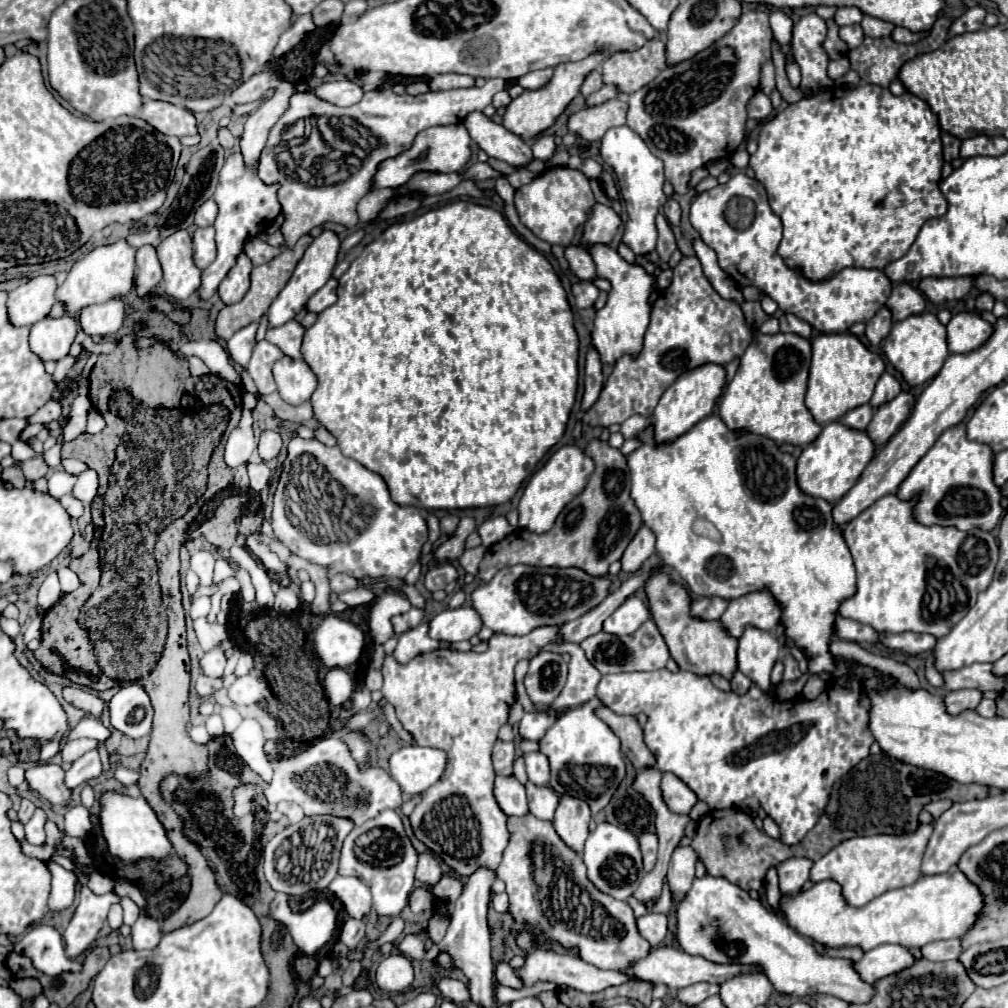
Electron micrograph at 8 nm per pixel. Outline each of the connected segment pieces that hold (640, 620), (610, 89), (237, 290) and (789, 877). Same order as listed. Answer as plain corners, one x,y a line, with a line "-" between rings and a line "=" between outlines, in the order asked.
631,595
625,603
603,623
603,631
611,635
633,635
647,619
651,619
647,605
=
603,85
599,91
595,91
595,95
591,95
587,99
587,105
599,105
599,103
605,103
609,99
615,99
619,97
619,91
615,85
=
241,253
237,257
237,263
233,265
233,269
227,273
227,277
219,285
219,297
225,305
233,305
245,297
245,293
249,291
251,269
253,269
251,261
247,259
245,253
=
791,857
791,859
783,861
777,867
781,893
791,895
791,893
799,891
809,881
811,867
813,867
813,861
811,859
805,859
805,857

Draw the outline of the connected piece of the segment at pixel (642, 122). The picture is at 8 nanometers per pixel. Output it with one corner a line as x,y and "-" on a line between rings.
745,11
737,25
709,49
675,67
667,67
649,85
629,95
627,125
639,133
651,153
665,163
665,177
671,181
675,193
687,193
687,177
697,167
707,165
711,159
729,159
741,145
747,123
745,105
759,91
761,67
771,59
771,35
767,13

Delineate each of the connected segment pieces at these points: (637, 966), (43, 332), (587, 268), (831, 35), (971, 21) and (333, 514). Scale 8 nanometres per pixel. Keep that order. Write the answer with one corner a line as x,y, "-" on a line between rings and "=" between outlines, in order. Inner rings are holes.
657,947
651,949
647,957
637,959
633,963
629,963
629,967
625,969
625,975
635,977
639,981
651,981
651,983
665,983
667,987
675,987
675,989
683,989
687,985
699,983
699,981
707,981
707,983
723,983
731,977
735,977
739,971
759,971
759,967
735,967
735,965
717,965
711,963
703,957
693,957
687,955
685,951
679,951
675,947
=
63,315
59,319
45,317
31,327
29,345
43,361
59,361
69,353
71,343
75,341
79,323
73,315
=
569,245
565,249
565,257
569,259
569,265
571,265
571,269
573,269
573,273
577,277
591,281
597,275
591,255
589,253
581,253
581,249
577,245
=
827,19
827,29
829,29
829,33
827,33
827,39
825,39
825,51
827,51
827,55
831,57
831,59
839,59
839,57
843,57
847,51
849,51
849,47
847,47
847,43
843,43
841,39
839,39
839,35
837,35
837,23
833,21
833,19
=
972,7
960,17
954,18
949,28
949,36
959,35
965,32
973,32
984,26
986,11
981,7
=
299,437
289,443
283,473
275,489
271,527
281,543
289,547
297,557
309,559
317,565
327,565
329,575
343,571
351,573
353,577
385,575
393,579
403,579
417,563
421,547
427,541
427,523
421,517
421,511
417,507
397,505
391,499
387,483
381,475
367,471
361,463
355,463
355,459
345,457
339,447
325,447
317,439

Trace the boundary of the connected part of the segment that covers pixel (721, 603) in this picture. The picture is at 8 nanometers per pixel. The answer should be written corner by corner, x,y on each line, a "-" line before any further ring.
711,595
711,597
697,597
691,605
691,615
699,617
699,619
719,619
723,615
723,611
727,609
729,599

